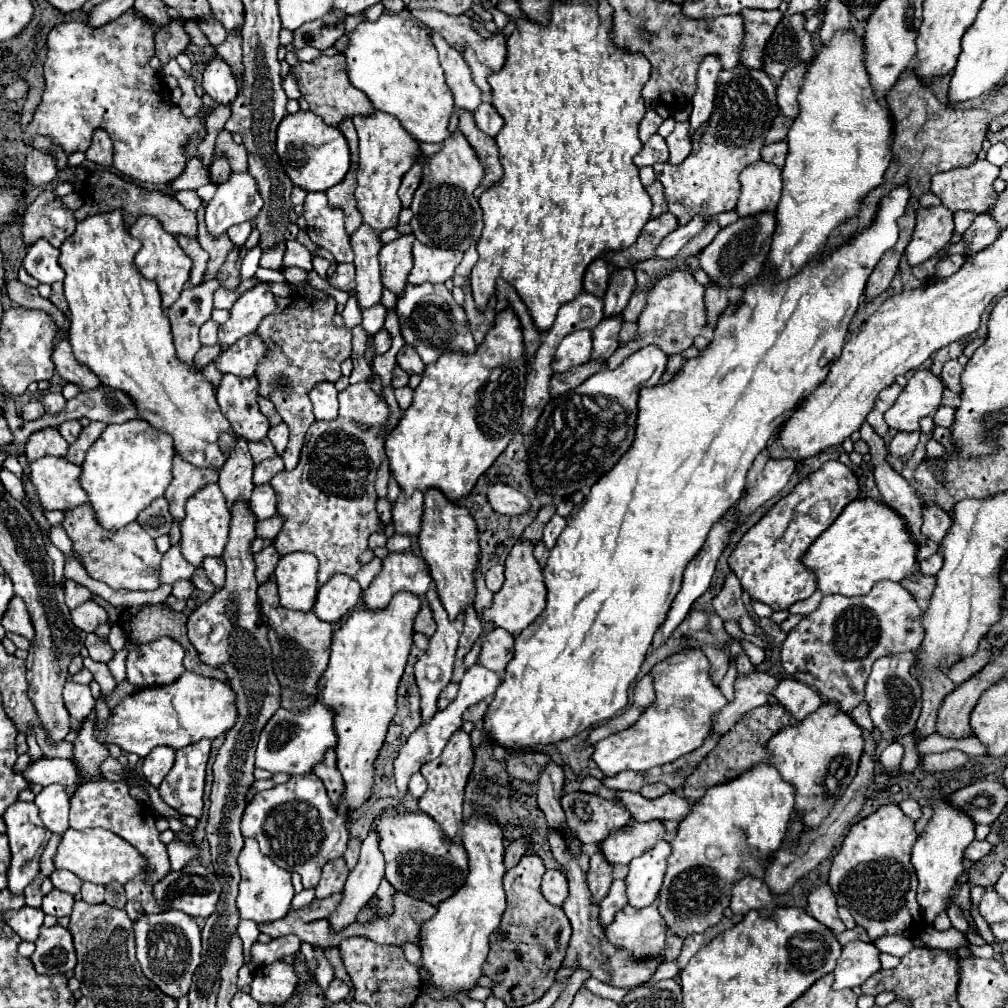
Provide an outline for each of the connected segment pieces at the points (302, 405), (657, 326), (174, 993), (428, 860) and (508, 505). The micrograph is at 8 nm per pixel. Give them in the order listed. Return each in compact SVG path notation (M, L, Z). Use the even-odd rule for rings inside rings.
M292 294L288 298L278 298L276 312L266 316L256 330L260 338L268 342L268 356L264 358L264 362L260 362L260 368L256 370L256 378L260 380L260 396L270 396L278 414L290 428L290 442L282 454L286 470L296 468L306 430L316 420L312 414L312 402L308 400L312 384L320 380L336 382L340 378L340 364L350 356L352 350L352 334L346 328L334 326L334 312L334 298L322 302L312 296Z
M672 272L670 276L664 276L654 290L648 294L648 306L638 318L638 334L634 336L632 342L620 346L606 362L610 370L618 368L630 354L636 350L656 344L662 346L666 354L680 354L686 348L692 346L694 338L700 334L700 330L706 326L706 314L704 314L704 286L694 280L692 274L688 272Z
M184 912L146 914L136 920L136 958L144 974L172 998L184 996L192 986L192 976L200 964L200 942L196 920Z
M384 810L384 814L376 818L376 828L380 832L380 850L386 858L386 880L394 890L438 906L464 886L468 876L468 854L464 844L448 840L428 814L408 812L394 818L390 810Z
M504 484L490 486L488 500L490 500L492 508L504 516L520 516L532 508L528 498L522 492L514 490L510 486L504 486Z

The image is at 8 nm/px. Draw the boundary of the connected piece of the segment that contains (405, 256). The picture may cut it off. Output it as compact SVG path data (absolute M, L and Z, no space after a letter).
M400 234L398 240L388 242L380 250L380 266L382 266L382 284L390 288L396 296L400 288L404 288L406 278L414 266L412 262L412 244L414 234Z

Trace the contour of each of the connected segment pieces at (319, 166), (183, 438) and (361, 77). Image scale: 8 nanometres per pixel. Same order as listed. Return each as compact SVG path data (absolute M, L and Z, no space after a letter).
M298 110L296 114L288 114L280 122L276 152L286 174L294 180L294 184L308 192L324 192L340 184L346 172L350 170L350 148L344 134L338 128L326 124L320 116L310 110Z
M122 210L94 214L80 220L76 224L74 234L68 236L60 246L58 262L66 272L64 296L70 306L70 344L74 356L80 364L88 366L104 386L128 392L136 402L140 416L146 422L150 422L156 430L166 432L174 438L174 448L184 460L200 468L220 468L226 458L218 448L218 432L232 432L232 428L218 408L212 384L202 378L196 366L186 368L186 364L180 364L172 344L170 320L164 316L160 308L158 288L154 282L144 280L144 276L134 266L134 254L140 248L142 244L136 238L132 238L124 226Z
M382 14L376 22L358 24L350 34L344 56L350 82L370 98L374 108L396 116L414 140L442 144L448 138L454 98L444 82L444 72L428 28L400 14Z

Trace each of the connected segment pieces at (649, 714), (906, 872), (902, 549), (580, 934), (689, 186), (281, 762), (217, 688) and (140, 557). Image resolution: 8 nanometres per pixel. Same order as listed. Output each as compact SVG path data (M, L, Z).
M700 650L678 652L656 664L650 674L656 678L656 702L644 710L636 724L594 746L592 760L606 776L616 776L624 770L646 772L700 748L712 732L712 716L726 706L726 698L710 680L708 658Z
M888 804L854 824L844 838L840 852L832 860L830 888L834 890L838 904L850 910L858 926L866 928L870 940L884 934L918 938L924 928L920 906L916 904L918 880L910 862L910 852L916 840L914 820L910 820L898 806Z
M856 498L850 502L834 524L820 534L820 538L808 548L804 564L818 576L818 592L804 602L790 606L790 614L810 614L814 612L822 598L828 594L842 596L862 596L872 590L880 580L900 582L906 576L916 574L918 542L904 524L904 518L894 512L894 508L872 498Z
M550 832L548 842L550 842L554 858L566 868L566 876L568 876L568 882L570 882L570 896L562 906L570 924L572 924L572 938L570 938L570 944L568 944L564 966L570 968L572 964L576 964L578 968L588 970L590 976L594 976L596 980L600 980L604 984L610 984L610 986L634 988L634 986L640 986L642 982L646 982L654 974L654 970L662 962L662 958L656 960L656 964L632 964L632 960L628 960L628 956L624 956L624 952L618 952L618 948L612 948L612 944L608 944L608 940L604 936L604 928L600 928L600 924L598 924L598 904L594 902L592 892L590 892L588 882L586 882L590 856L598 851L598 845L582 845L582 856L574 858L566 852L566 842L560 834Z
M742 64L734 70L720 72L712 118L704 128L700 128L700 132L696 132L690 156L678 166L654 166L656 178L664 184L668 208L680 224L688 224L694 214L715 216L736 208L740 196L738 176L746 166L762 160L764 136L778 114L776 86L766 72L750 70Z
M316 702L302 714L292 714L280 708L264 726L258 746L256 746L256 768L268 772L284 772L284 774L306 774L312 772L312 766L318 764L326 752L326 748L336 746L336 734L332 730L332 710L324 704Z
M184 672L184 676L180 676L180 680L170 686L146 688L138 690L132 696L126 696L112 710L108 726L96 724L96 740L100 740L102 744L118 744L122 750L146 758L158 746L170 746L178 750L202 738L214 740L218 736L224 736L232 730L236 720L236 692L228 682Z
M90 504L68 510L62 522L66 534L74 542L74 550L82 556L82 564L88 574L100 582L106 582L114 590L156 590L160 586L160 562L164 554L158 552L154 538L138 522L130 522L118 532L104 530L96 522L98 520Z

